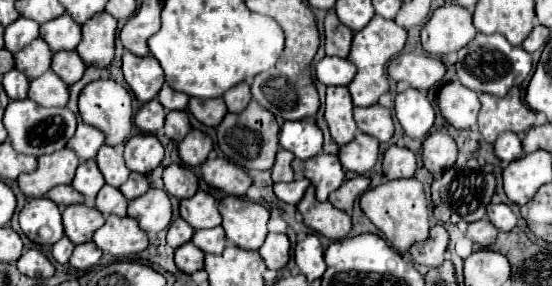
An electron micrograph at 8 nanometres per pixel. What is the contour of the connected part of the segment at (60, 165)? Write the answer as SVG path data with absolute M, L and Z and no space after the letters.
M70 148L56 150L48 156L38 158L38 168L28 174L18 176L18 186L28 198L44 196L50 188L58 184L70 184L80 158Z

